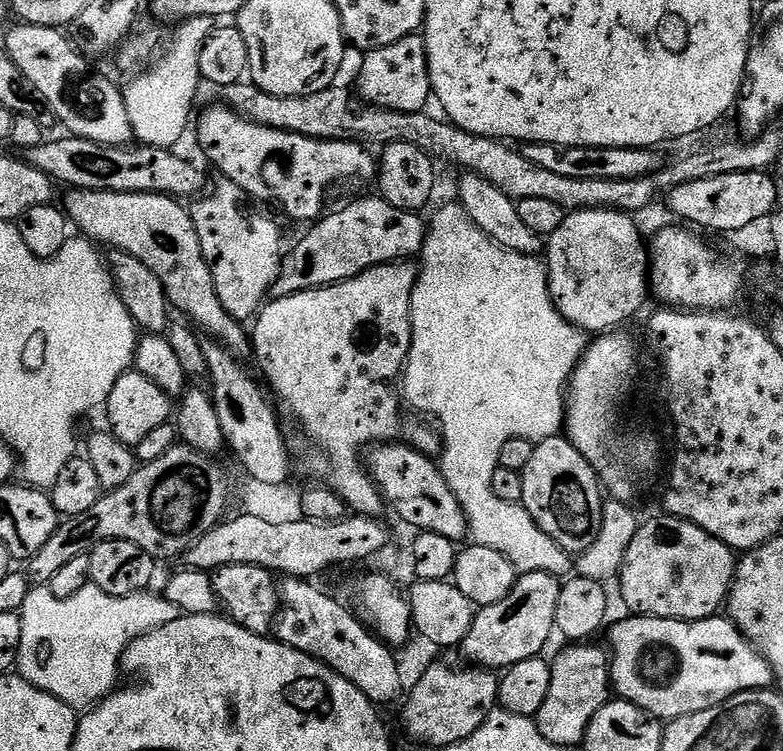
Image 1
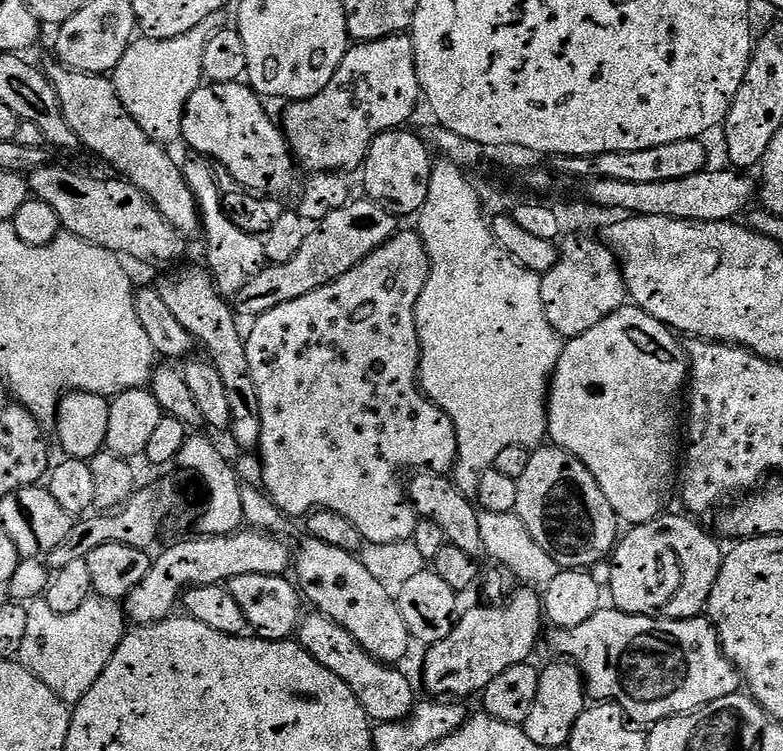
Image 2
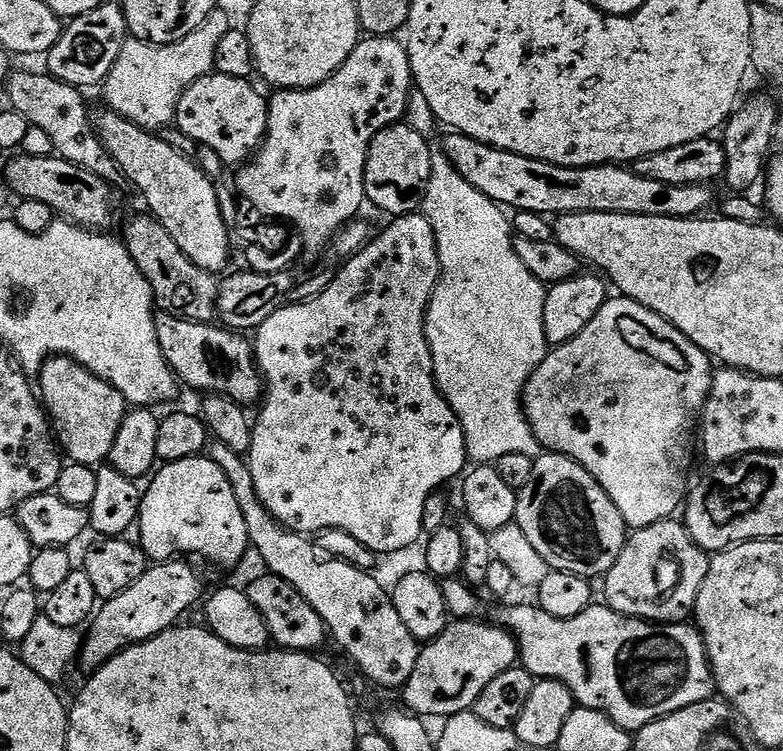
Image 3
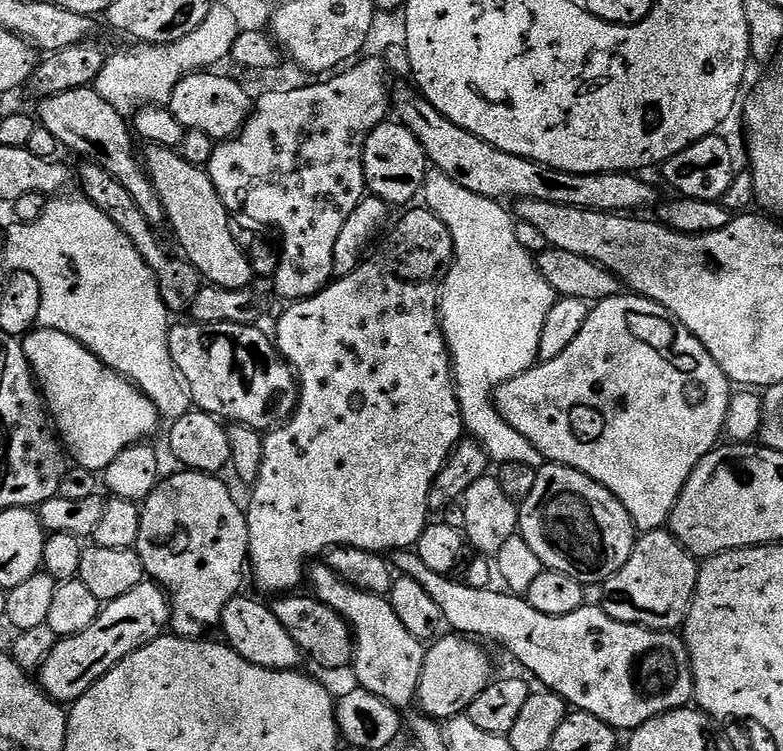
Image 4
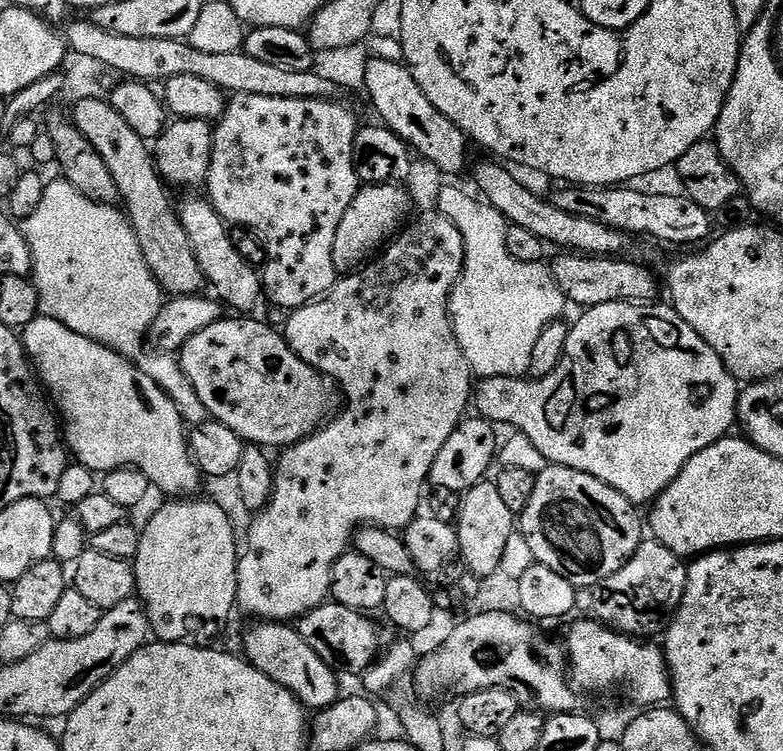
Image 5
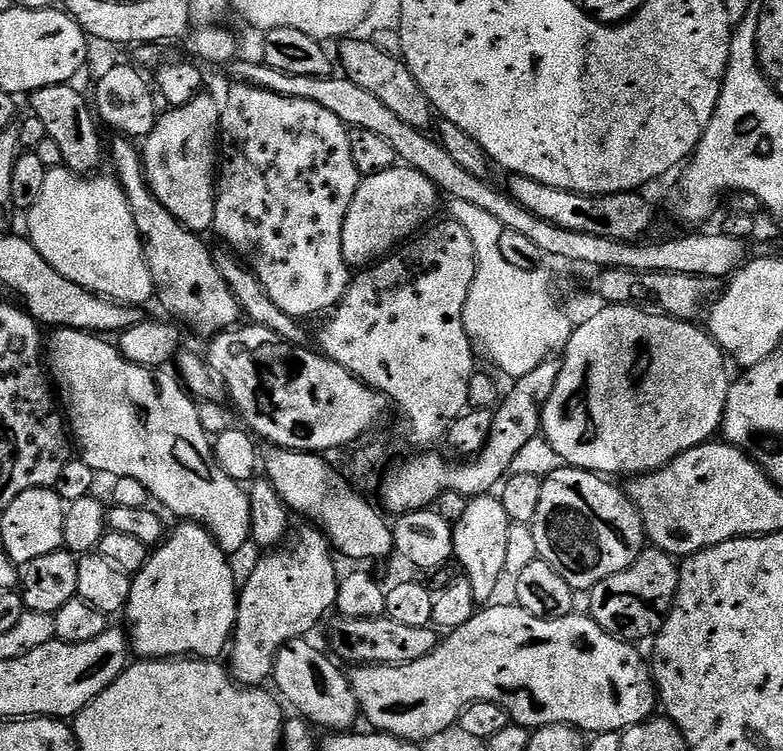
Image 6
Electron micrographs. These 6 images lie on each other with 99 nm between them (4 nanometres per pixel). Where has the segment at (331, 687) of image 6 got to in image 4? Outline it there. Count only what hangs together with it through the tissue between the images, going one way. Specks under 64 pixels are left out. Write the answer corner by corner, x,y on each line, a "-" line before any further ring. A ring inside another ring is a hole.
247,594
235,596
226,602
226,610
222,610
219,627
224,628
223,639
228,647
233,648
246,662
263,668
273,668
283,672
291,672
301,667
302,653
294,638
286,634
286,626
274,618
271,607
260,600
251,600

